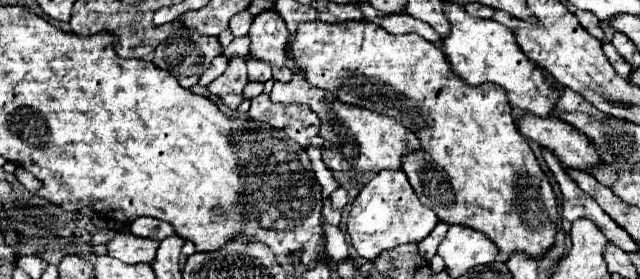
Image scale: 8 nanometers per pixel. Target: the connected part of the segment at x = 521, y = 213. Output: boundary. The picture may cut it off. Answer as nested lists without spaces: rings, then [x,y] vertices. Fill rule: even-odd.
[[[368,20],[342,24],[300,24],[296,38],[288,42],[288,56],[296,62],[296,72],[304,70],[312,86],[336,94],[336,98],[342,102],[392,116],[416,134],[416,138],[420,140],[420,150],[410,150],[410,154],[402,158],[402,170],[408,174],[408,180],[422,204],[430,206],[442,222],[464,224],[484,232],[498,244],[500,262],[506,262],[508,256],[514,252],[526,252],[532,258],[542,258],[544,252],[554,244],[554,236],[558,230],[554,190],[546,174],[542,172],[536,156],[532,154],[528,140],[518,132],[506,92],[500,86],[468,86],[452,74],[446,56],[432,42],[426,42],[416,34],[388,34]],[[364,82],[370,82],[376,88],[376,94],[362,94],[360,90],[364,88]],[[398,98],[404,102],[402,110],[394,106]]]

